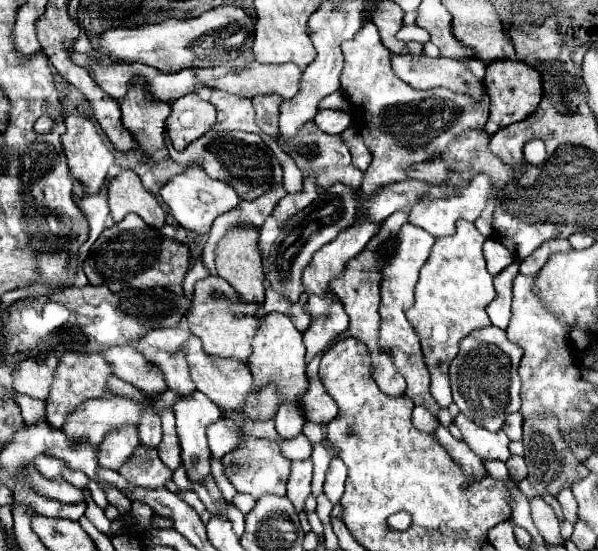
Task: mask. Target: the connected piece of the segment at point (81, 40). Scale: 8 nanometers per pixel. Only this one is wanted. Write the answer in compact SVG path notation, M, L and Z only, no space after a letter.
M81 29L80 32L81 33L79 34L77 41L74 44L74 51L78 53L86 53L93 56L96 61L101 61L99 53L92 49L92 43L89 41L87 35L84 33L85 31Z

